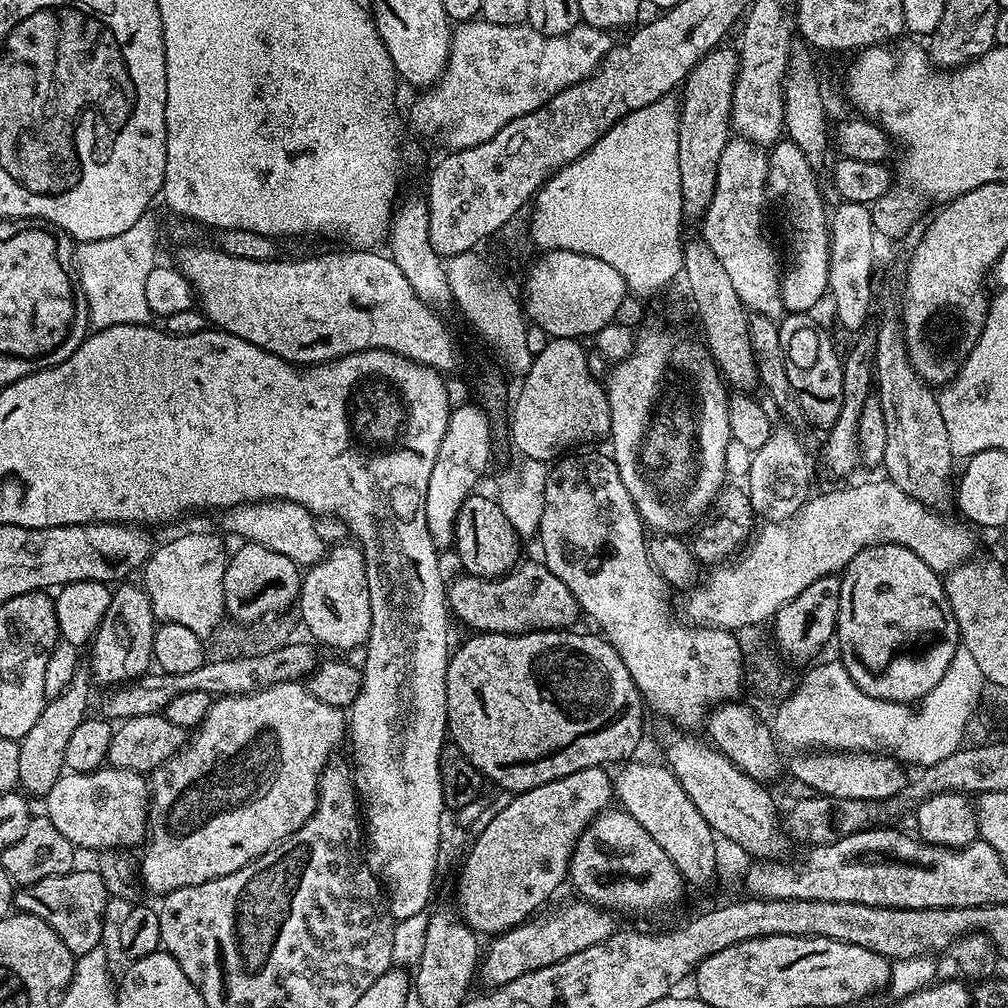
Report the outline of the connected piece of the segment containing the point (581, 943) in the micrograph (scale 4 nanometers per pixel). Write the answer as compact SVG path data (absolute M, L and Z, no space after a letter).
M583 898L575 899L553 912L545 911L535 918L529 918L509 932L502 932L495 937L489 943L492 945L489 948L487 945L483 953L478 968L479 979L484 979L492 988L501 988L506 982L514 982L514 978L522 978L522 974L562 962L562 958L570 958L570 954L578 954L578 950L586 950L618 931L617 917L611 911L589 904Z

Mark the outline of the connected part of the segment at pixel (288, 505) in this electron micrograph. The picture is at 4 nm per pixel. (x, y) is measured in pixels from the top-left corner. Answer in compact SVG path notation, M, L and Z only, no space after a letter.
M266 500L221 511L220 524L224 531L234 534L240 540L266 546L290 558L301 568L312 567L327 555L328 545L319 537L315 515L293 500Z

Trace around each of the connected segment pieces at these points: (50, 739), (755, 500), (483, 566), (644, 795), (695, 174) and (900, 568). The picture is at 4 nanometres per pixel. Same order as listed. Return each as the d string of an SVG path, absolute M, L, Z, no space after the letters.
M87 667L76 669L74 678L62 694L51 697L45 703L42 714L38 714L38 722L30 726L30 730L18 743L18 784L29 797L43 798L47 796L50 786L58 782L58 778L65 771L66 745L73 731L89 715L88 684L90 685L90 672Z
M791 426L773 427L766 444L753 451L748 464L746 491L761 521L790 519L807 503L812 488L812 460L801 433Z
M473 494L462 502L462 510L458 510L456 519L456 539L454 553L460 559L460 564L465 573L478 578L498 578L504 576L521 563L520 543L522 537L510 524L502 512L502 506L491 495L480 496Z
M636 762L625 763L619 769L621 772L615 773L614 776L614 796L618 804L620 800L619 807L628 812L636 822L641 823L649 831L654 842L661 846L662 850L666 851L666 854L670 855L670 860L674 862L675 868L679 870L685 883L704 886L712 880L715 881L717 877L715 848L717 837L712 827L699 813L698 808L694 806L694 802L690 802L690 794L686 794L686 790L682 790L682 786L672 769L663 763L660 763L661 765L632 763Z
M721 46L706 53L682 85L684 104L682 100L678 108L678 176L682 182L682 210L689 221L703 221L710 202L714 202L718 162L730 139L732 91L740 69L740 57L735 47L728 47Z
M874 544L855 554L853 560L843 568L840 582L841 598L839 599L834 640L835 643L840 643L841 658L839 657L839 659L842 661L842 667L848 671L850 678L854 678L856 685L866 694L870 694L873 700L882 698L895 704L916 704L926 694L930 694L930 690L934 690L934 686L938 686L938 682L942 682L942 674L946 674L946 669L950 667L950 662L954 658L957 648L961 647L958 622L954 618L954 610L948 601L941 573L932 570L930 566L922 562L922 559L918 558L905 545Z

